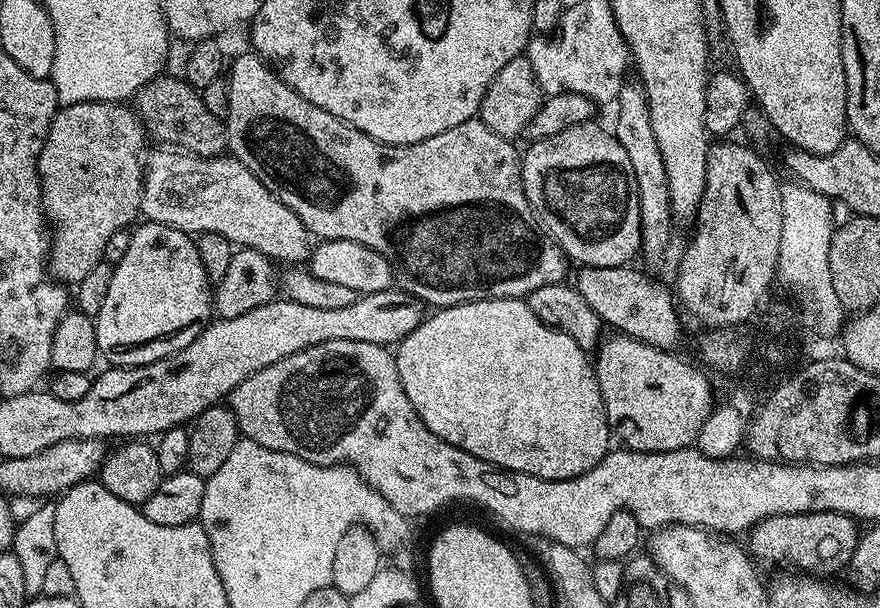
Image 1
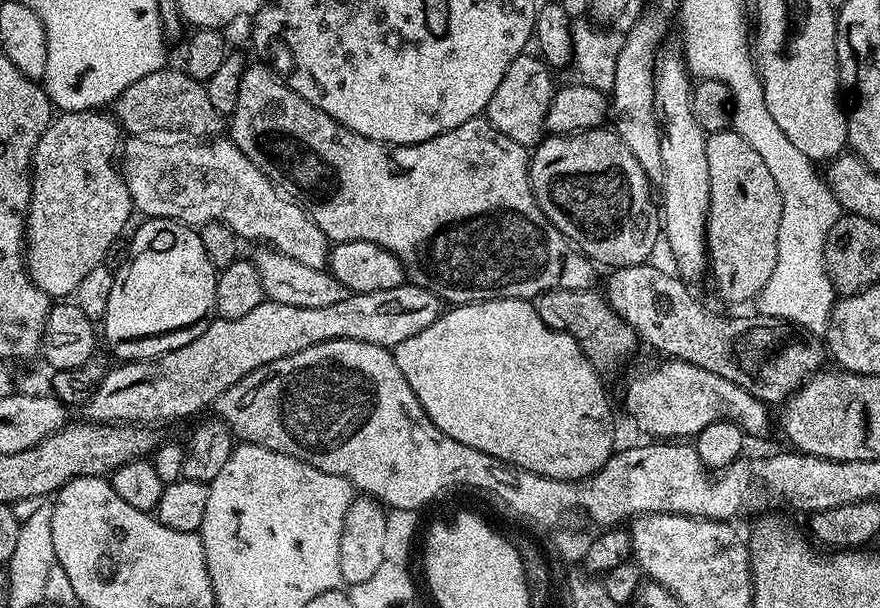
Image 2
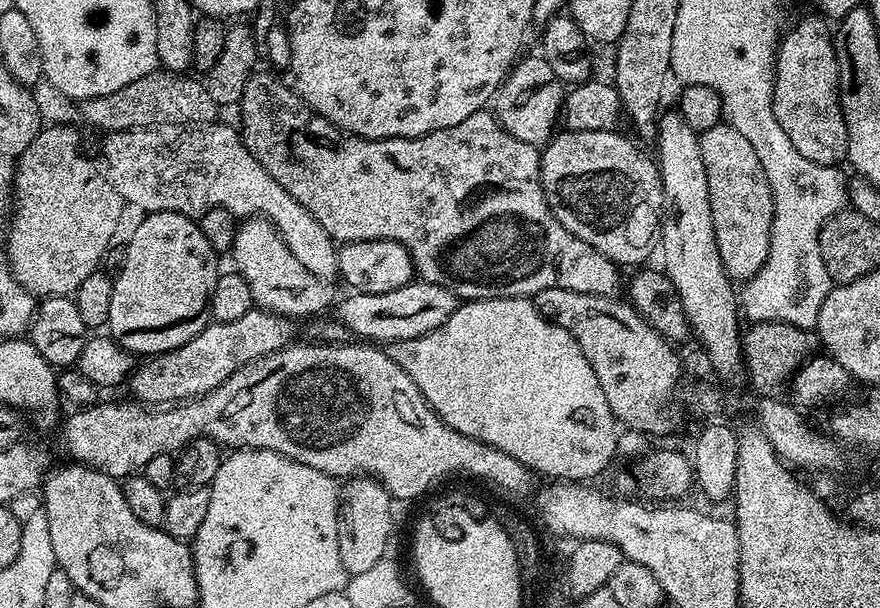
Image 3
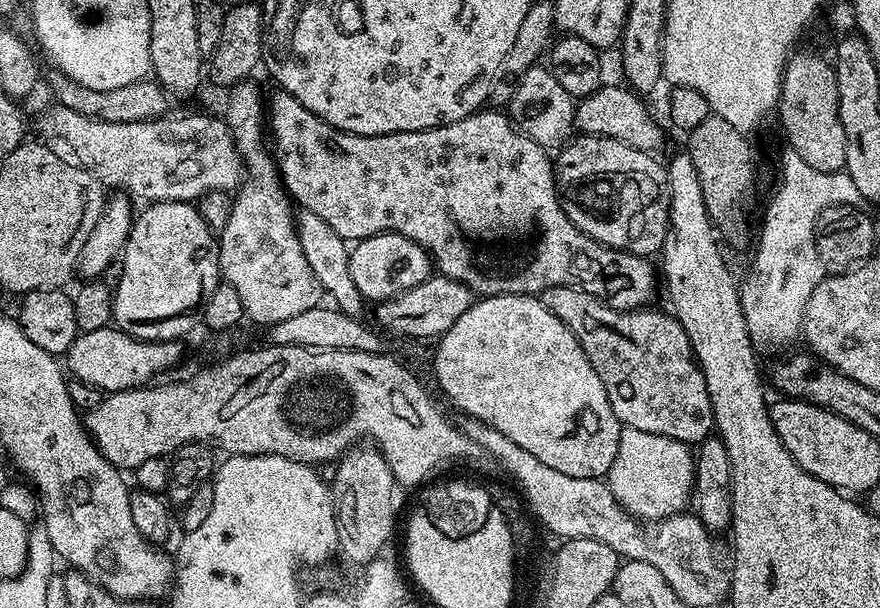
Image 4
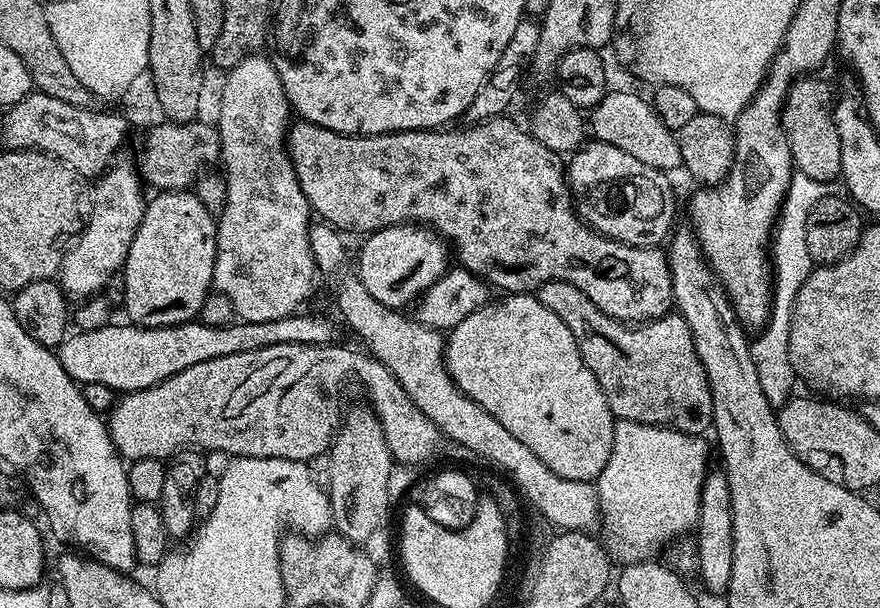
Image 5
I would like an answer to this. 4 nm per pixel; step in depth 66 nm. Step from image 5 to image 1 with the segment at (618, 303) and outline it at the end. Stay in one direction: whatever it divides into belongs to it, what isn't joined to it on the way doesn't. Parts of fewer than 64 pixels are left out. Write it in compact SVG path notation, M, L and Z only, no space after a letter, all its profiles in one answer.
M245 50L236 61L229 63L226 68L226 83L230 106L226 123L228 126L228 152L237 160L241 160L256 177L262 181L271 181L271 176L276 179L274 191L277 198L308 227L309 233L320 240L349 240L358 242L370 250L378 250L382 258L392 264L394 280L403 291L425 305L435 306L437 309L452 308L455 304L469 304L475 300L511 300L513 298L527 298L538 286L559 284L570 267L570 261L564 251L552 241L547 231L542 230L538 217L532 211L530 202L524 193L524 183L520 177L521 153L516 153L516 144L511 140L502 138L490 130L478 118L462 122L462 126L454 126L454 130L446 130L442 134L434 134L434 138L426 138L417 144L379 144L374 138L362 134L354 126L334 118L334 114L326 114L314 102L306 102L270 67L267 60L256 55L251 50Z

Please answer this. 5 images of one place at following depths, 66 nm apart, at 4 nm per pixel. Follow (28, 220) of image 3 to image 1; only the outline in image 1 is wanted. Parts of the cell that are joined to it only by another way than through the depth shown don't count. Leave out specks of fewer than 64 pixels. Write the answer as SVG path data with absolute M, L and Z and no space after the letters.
M78 102L57 111L38 158L40 199L50 225L48 270L53 280L77 286L104 260L110 234L137 223L144 189L144 138L143 121L124 102Z

